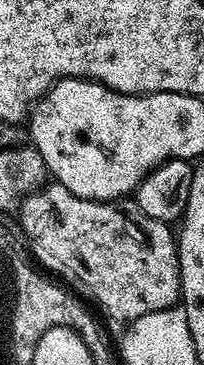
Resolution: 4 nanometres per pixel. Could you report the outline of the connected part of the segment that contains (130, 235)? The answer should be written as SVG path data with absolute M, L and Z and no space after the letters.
M51 182L38 192L32 192L30 196L22 201L23 209L20 210L19 216L23 219L22 235L25 237L26 243L29 245L30 254L38 263L43 263L42 267L48 273L56 274L60 272L63 276L72 276L75 280L80 280L85 287L91 291L91 296L112 316L115 320L123 320L122 322L130 322L141 318L150 312L157 310L165 310L166 308L176 307L180 303L181 293L179 291L179 250L177 247L177 236L174 231L166 223L151 218L143 213L135 202L123 204L127 202L108 202L106 200L86 200L77 194L73 194L65 186L61 186L57 182Z

